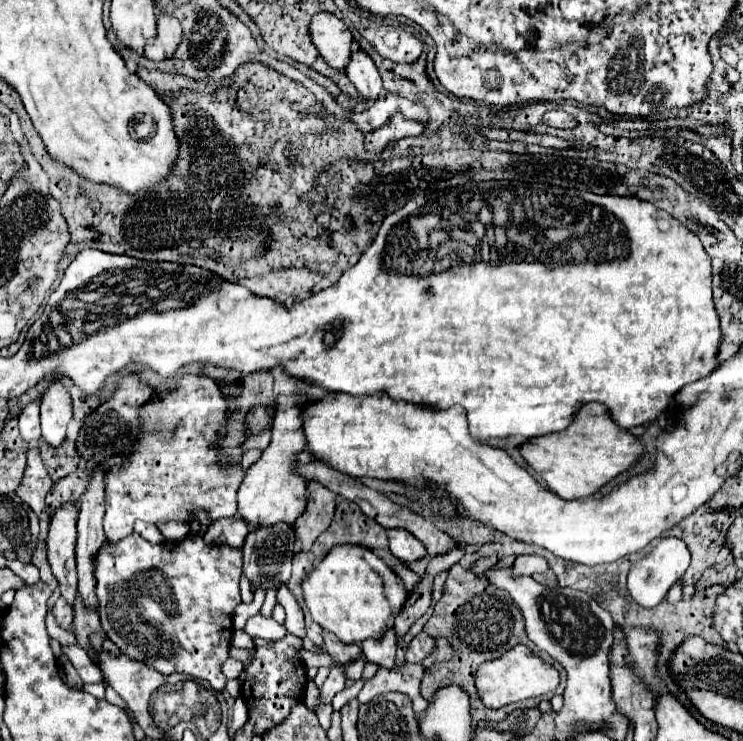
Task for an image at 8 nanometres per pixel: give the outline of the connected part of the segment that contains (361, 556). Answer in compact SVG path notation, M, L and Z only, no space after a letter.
M356 544L334 546L324 556L324 560L320 560L304 578L302 590L312 620L324 630L336 634L340 642L356 644L366 638L382 636L382 632L386 632L386 628L394 624L396 614L402 610L408 598L406 588L386 566L386 562L368 548Z

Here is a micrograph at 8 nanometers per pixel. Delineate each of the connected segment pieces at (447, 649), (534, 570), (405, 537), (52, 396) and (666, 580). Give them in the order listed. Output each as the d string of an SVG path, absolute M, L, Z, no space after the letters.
M436 638L436 652L430 656L430 658L426 658L422 664L424 664L424 668L428 668L428 666L432 666L434 662L438 662L438 660L450 660L450 656L454 654L452 652L452 646L450 646L450 642L446 640L446 638Z
M518 556L512 570L514 576L532 576L532 574L544 574L548 570L548 560L544 556Z
M388 530L388 540L390 540L390 552L404 564L412 564L416 560L426 558L424 544L406 530Z
M54 380L46 394L42 396L40 406L42 420L42 438L50 446L60 446L66 438L68 422L72 420L72 398L60 380Z
M666 536L654 546L654 550L650 554L646 554L642 560L638 560L632 566L632 570L628 574L628 592L644 608L654 608L662 602L662 598L666 596L670 586L684 576L688 566L690 566L690 552L686 548L686 544L676 536Z

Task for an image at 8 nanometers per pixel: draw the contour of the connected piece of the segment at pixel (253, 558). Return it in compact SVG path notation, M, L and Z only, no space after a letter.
M278 522L274 526L254 526L242 546L244 550L242 572L250 578L250 582L254 582L256 586L264 586L264 588L280 586L282 582L288 582L290 572L292 572L294 544L296 544L296 534L294 534L294 526L290 524Z

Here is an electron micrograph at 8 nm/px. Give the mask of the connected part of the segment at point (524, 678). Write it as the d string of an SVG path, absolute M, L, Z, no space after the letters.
M518 644L518 648L512 648L510 652L502 654L498 660L484 662L478 668L476 680L474 680L480 700L486 704L486 708L494 708L494 710L502 708L506 704L514 704L514 702L520 702L526 698L554 692L558 682L560 682L558 670L552 664L544 662L538 654L534 654L524 644Z

